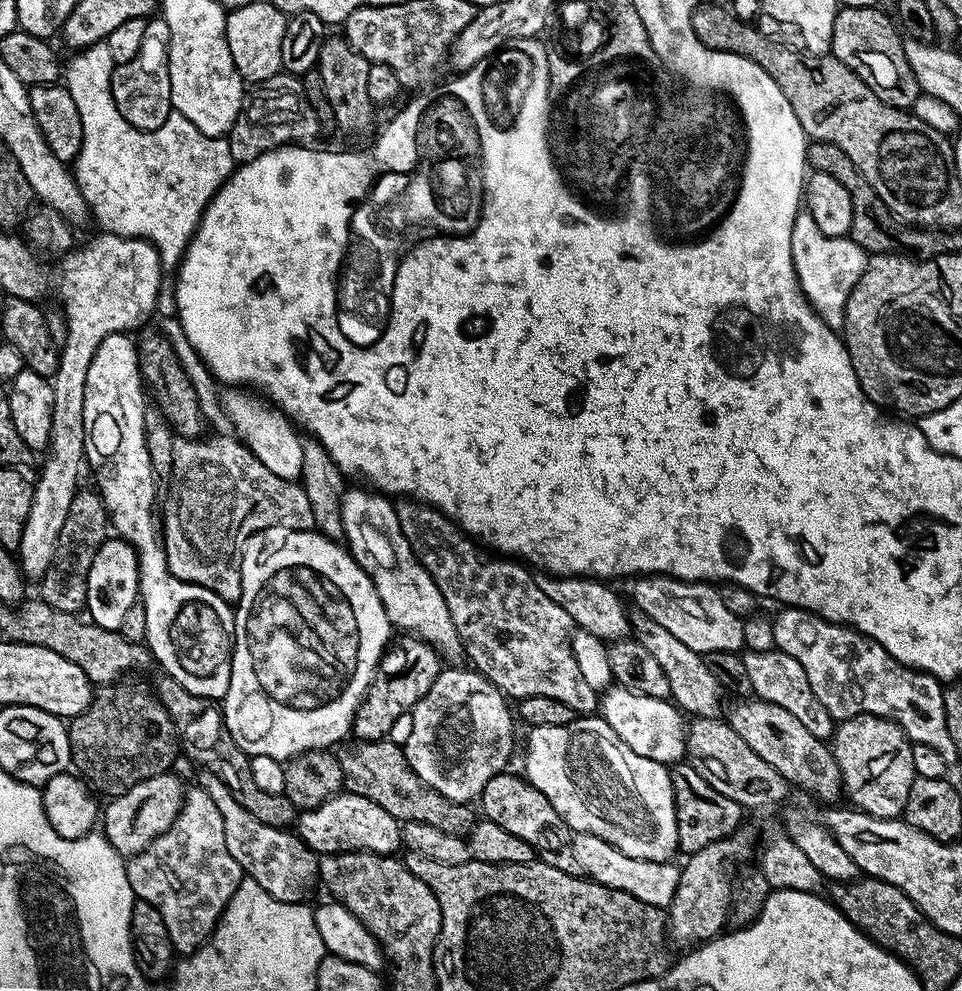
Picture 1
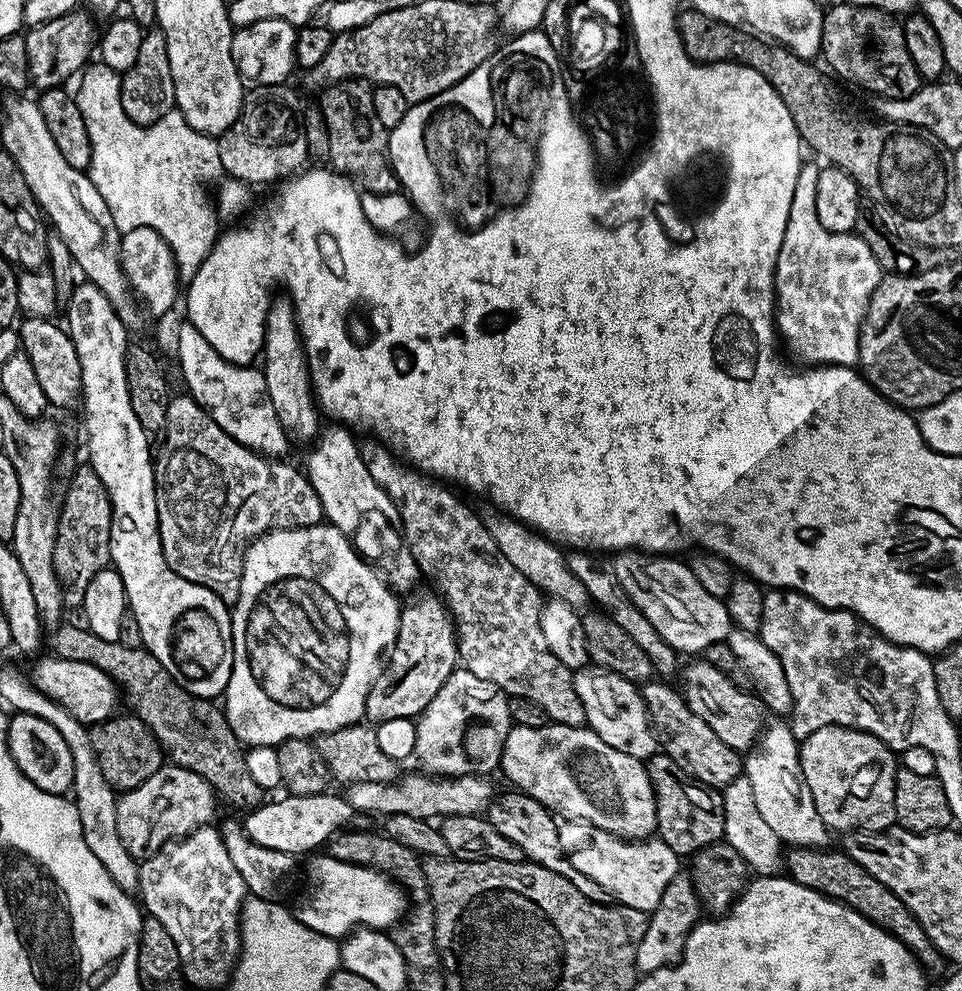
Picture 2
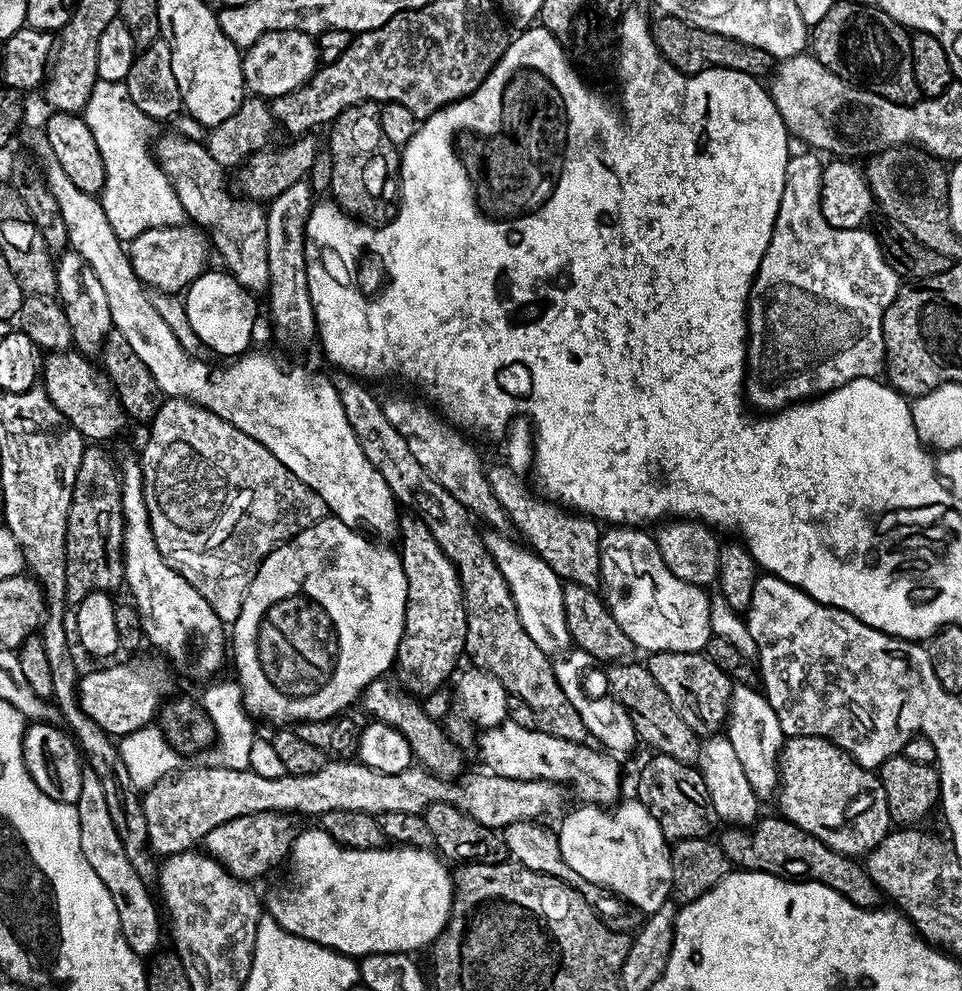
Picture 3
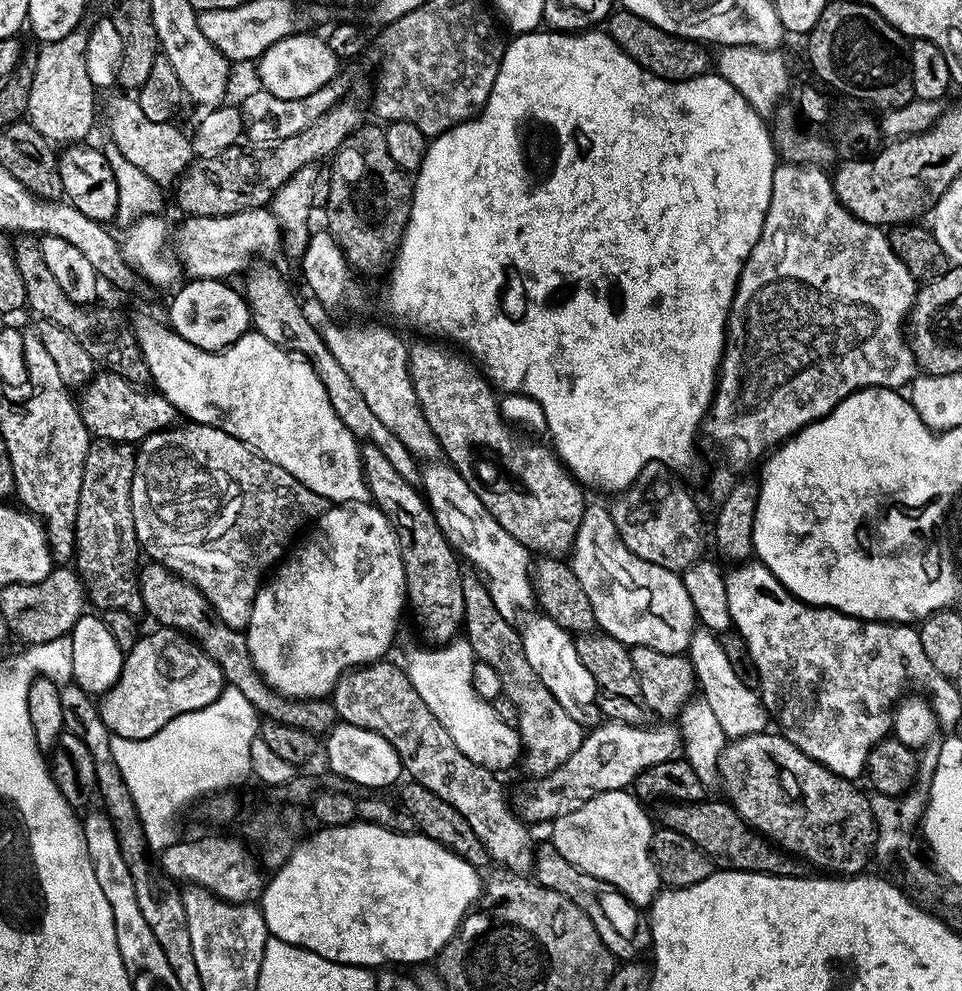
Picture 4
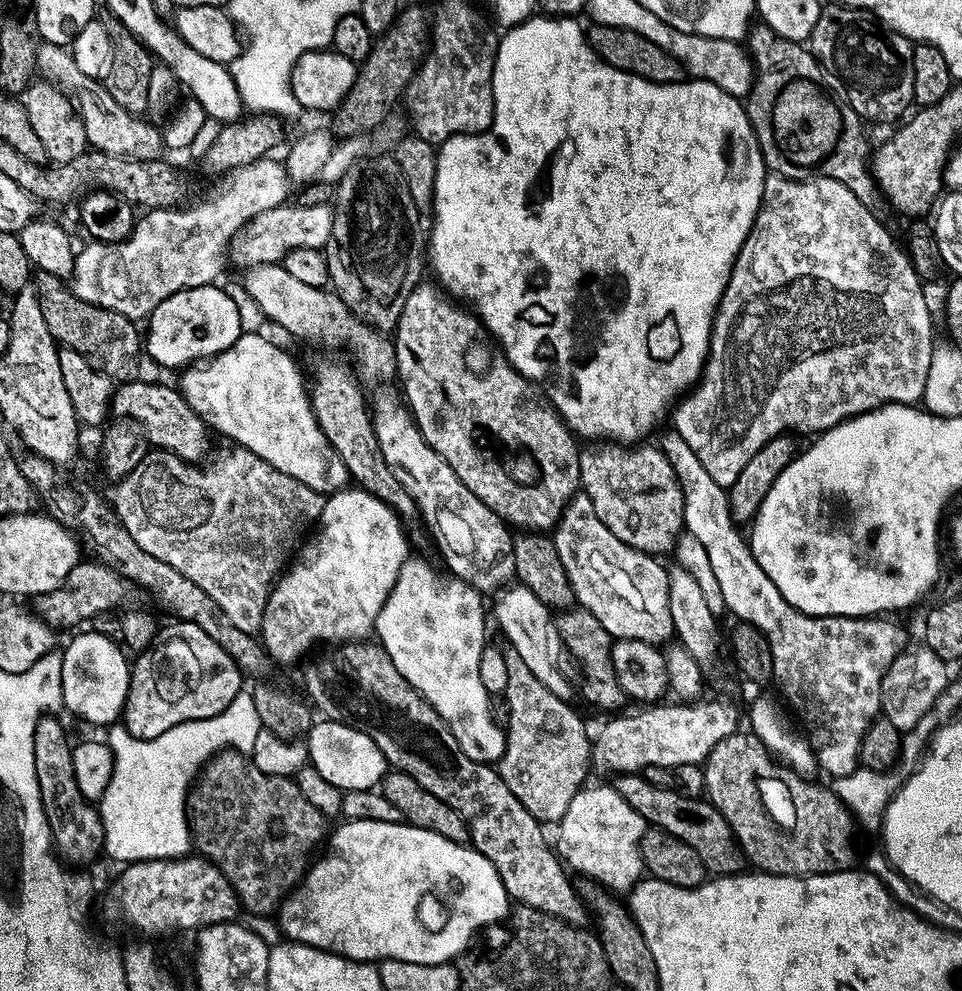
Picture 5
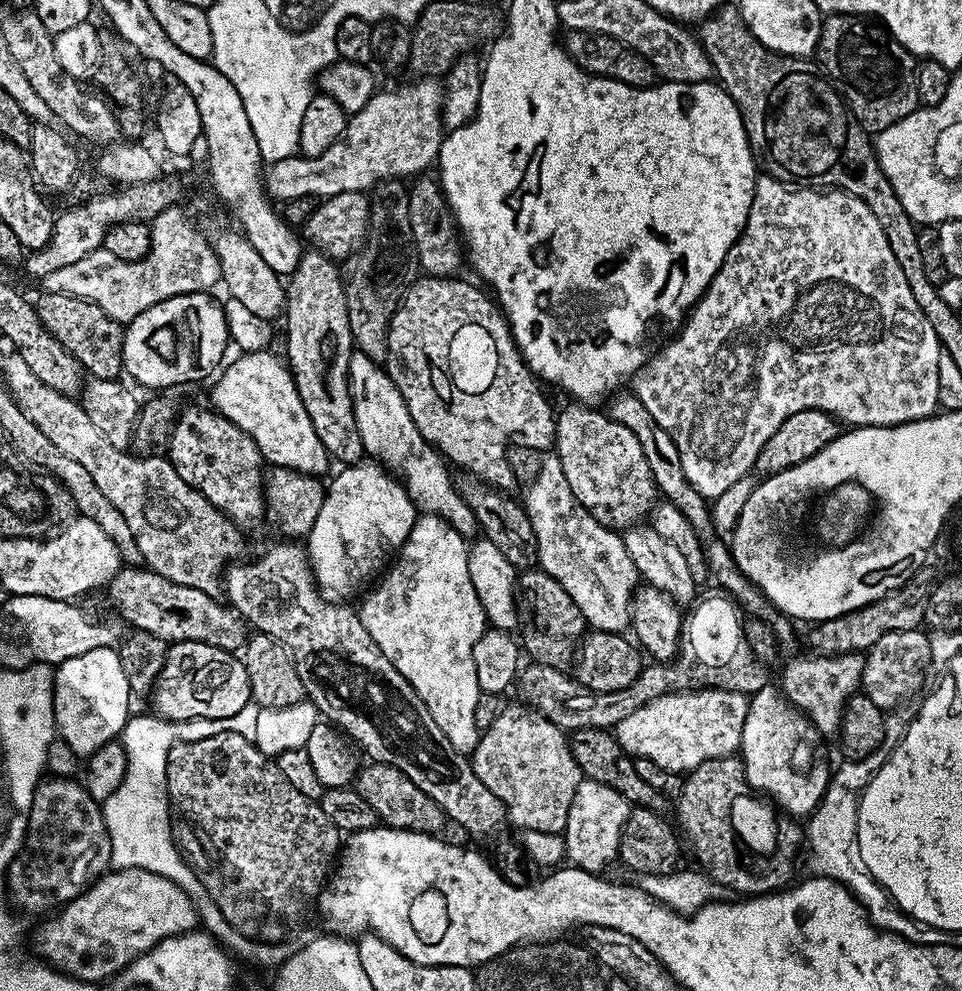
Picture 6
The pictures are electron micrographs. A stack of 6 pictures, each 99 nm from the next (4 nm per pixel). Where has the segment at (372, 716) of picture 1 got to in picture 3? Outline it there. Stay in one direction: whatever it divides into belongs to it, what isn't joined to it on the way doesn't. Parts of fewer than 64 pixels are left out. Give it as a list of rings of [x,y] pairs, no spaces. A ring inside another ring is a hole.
[[[404,514],[398,520],[398,551],[402,570],[406,574],[406,610],[404,611],[404,629],[400,645],[396,651],[394,665],[395,683],[399,684],[405,692],[412,693],[417,698],[425,698],[431,692],[436,692],[444,684],[448,675],[451,677],[457,671],[456,663],[464,652],[466,642],[466,606],[464,605],[464,591],[460,585],[460,579],[456,573],[456,567],[450,558],[434,542],[434,536],[415,514]]]

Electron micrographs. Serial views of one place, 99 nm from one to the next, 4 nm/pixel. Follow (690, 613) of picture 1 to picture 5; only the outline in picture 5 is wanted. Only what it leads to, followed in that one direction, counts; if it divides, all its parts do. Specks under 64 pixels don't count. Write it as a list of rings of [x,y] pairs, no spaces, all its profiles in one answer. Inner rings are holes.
[[[583,491],[577,492],[568,503],[568,507],[564,509],[560,523],[554,529],[554,539],[558,558],[562,558],[566,578],[576,595],[576,604],[590,610],[590,614],[594,614],[594,618],[602,622],[602,626],[610,635],[621,640],[645,640],[647,644],[657,646],[673,639],[668,597],[668,570],[659,564],[661,561],[655,555],[639,552],[619,541],[598,520],[591,499]]]

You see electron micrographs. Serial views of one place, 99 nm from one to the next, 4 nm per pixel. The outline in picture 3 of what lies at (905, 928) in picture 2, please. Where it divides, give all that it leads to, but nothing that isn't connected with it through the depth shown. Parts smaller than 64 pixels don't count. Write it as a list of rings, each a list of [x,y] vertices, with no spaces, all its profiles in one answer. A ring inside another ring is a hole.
[[[773,814],[757,819],[749,827],[728,826],[718,836],[718,843],[725,852],[732,866],[740,870],[765,872],[775,876],[787,877],[789,880],[809,880],[822,886],[830,886],[830,890],[838,890],[854,906],[859,908],[877,907],[878,889],[870,878],[867,867],[859,859],[843,856],[826,846],[826,842],[818,842],[806,830],[794,826],[790,821]]]

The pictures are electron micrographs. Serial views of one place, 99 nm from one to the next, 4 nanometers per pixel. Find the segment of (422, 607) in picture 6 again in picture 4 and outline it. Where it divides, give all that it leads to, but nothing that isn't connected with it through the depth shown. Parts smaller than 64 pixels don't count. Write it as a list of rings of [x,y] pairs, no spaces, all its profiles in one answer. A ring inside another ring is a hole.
[[[457,638],[447,644],[427,647],[409,654],[406,671],[422,702],[430,706],[430,714],[434,714],[434,718],[446,726],[446,734],[454,738],[454,746],[458,746],[470,762],[478,762],[484,768],[501,770],[510,767],[515,760],[517,763],[522,756],[520,733],[474,690],[472,679],[478,661],[468,639]]]

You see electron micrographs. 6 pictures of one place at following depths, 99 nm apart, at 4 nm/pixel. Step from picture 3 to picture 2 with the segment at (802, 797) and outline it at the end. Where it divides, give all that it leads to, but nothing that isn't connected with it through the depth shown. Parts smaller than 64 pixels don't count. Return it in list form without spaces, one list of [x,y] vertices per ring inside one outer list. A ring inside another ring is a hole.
[[[831,724],[830,726],[822,726],[818,730],[814,730],[808,736],[803,737],[803,739],[799,741],[799,746],[802,774],[806,778],[806,784],[810,786],[810,794],[814,798],[814,806],[818,806],[818,814],[829,830],[833,833],[840,832],[839,834],[847,834],[849,832],[884,832],[896,824],[894,798],[896,797],[896,769],[898,767],[898,756],[891,748],[887,748],[877,736],[869,732],[863,732],[857,728],[847,728],[846,726]]]

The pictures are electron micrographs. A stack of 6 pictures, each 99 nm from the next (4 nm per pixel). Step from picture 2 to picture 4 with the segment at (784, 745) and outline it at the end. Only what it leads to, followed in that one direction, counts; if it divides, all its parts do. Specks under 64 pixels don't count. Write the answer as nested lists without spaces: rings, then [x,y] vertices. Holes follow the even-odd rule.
[[[703,626],[697,627],[697,629],[692,632],[686,655],[694,666],[697,685],[700,687],[701,695],[711,707],[727,739],[740,739],[744,736],[752,736],[754,733],[760,733],[767,729],[770,717],[764,705],[764,701],[760,699],[759,693],[753,687],[751,689],[747,685],[749,683],[743,677],[739,676],[733,666],[731,666],[725,651],[722,650],[720,639],[715,633],[712,633],[708,628]]]

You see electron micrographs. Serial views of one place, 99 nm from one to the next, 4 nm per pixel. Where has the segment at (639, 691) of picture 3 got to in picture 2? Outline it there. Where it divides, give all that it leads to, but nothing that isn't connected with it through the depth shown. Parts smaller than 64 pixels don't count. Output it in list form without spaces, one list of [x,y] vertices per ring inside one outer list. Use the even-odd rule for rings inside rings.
[[[648,682],[643,685],[644,705],[648,708],[648,719],[652,722],[652,731],[656,734],[663,755],[674,758],[682,770],[686,770],[701,784],[707,784],[713,790],[723,790],[742,775],[741,753],[734,751],[698,714],[690,710],[683,695],[671,688],[671,683]]]

